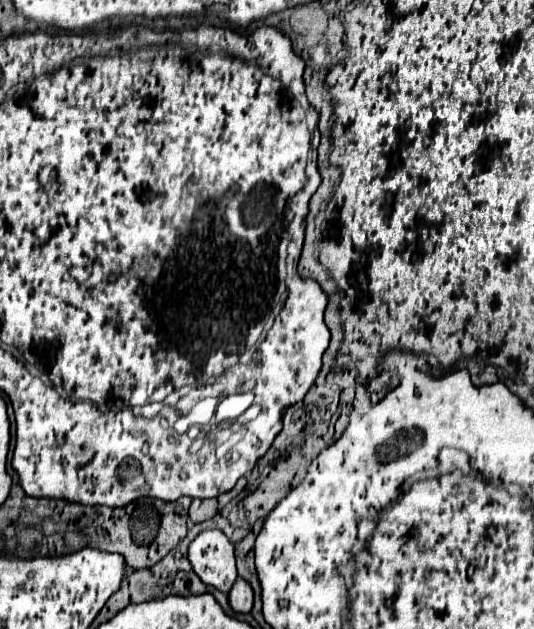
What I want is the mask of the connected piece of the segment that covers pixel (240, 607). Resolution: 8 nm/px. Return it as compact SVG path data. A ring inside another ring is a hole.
M236 579L234 587L230 589L228 593L228 599L230 599L230 607L238 613L250 613L252 611L252 605L254 605L254 591L250 587L248 581L244 579Z

